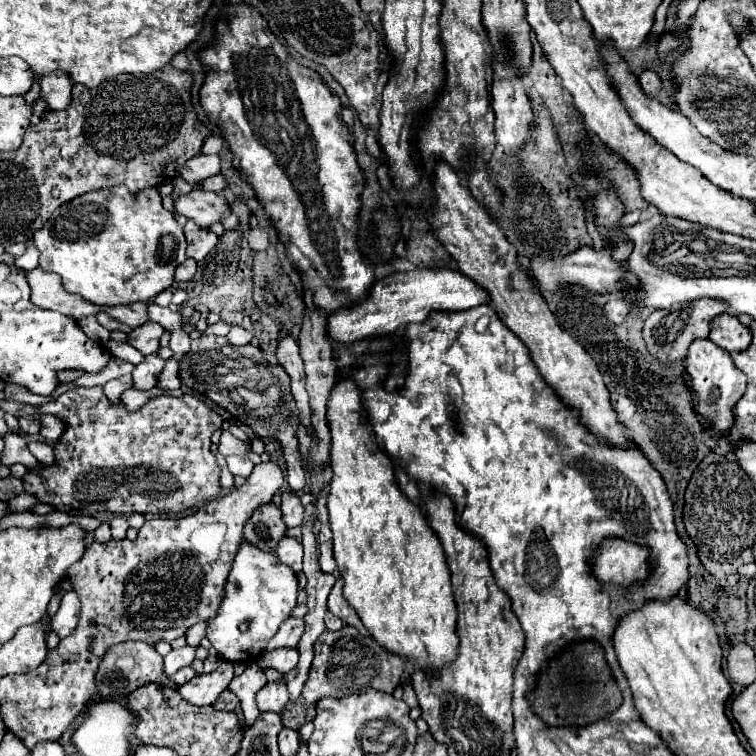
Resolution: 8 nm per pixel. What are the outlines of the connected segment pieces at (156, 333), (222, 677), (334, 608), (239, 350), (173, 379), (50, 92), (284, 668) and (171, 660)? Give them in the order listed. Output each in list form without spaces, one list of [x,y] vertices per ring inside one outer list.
[[[148,321],[136,329],[130,331],[128,335],[128,343],[132,347],[136,347],[140,353],[144,355],[152,355],[160,349],[160,335],[164,333],[164,327],[160,323]]]
[[[226,661],[218,665],[212,673],[202,673],[178,687],[184,701],[192,705],[212,705],[216,697],[226,689]]]
[[[338,577],[336,585],[332,587],[332,591],[330,591],[330,595],[328,595],[328,611],[334,613],[336,617],[340,617],[346,625],[356,627],[358,631],[366,631],[364,625],[362,625],[362,621],[360,621],[360,617],[356,615],[354,607],[350,607],[350,603],[344,599],[344,595],[342,595],[342,585],[344,585],[344,579]]]
[[[244,345],[244,347],[236,347],[234,349],[234,355],[244,355],[244,357],[253,359],[256,363],[263,361],[263,354],[258,347],[252,347],[252,345]]]
[[[170,357],[170,359],[166,361],[164,371],[162,371],[160,377],[158,377],[160,387],[164,387],[164,389],[180,389],[180,387],[182,387],[182,379],[180,379],[180,375],[178,375],[178,367],[180,367],[180,363],[178,363],[174,357]]]
[[[62,71],[44,73],[38,77],[38,85],[40,85],[40,99],[44,103],[48,103],[50,109],[58,111],[58,109],[64,109],[70,105],[72,83],[66,73],[62,73]]]
[[[282,647],[282,649],[274,649],[270,653],[264,653],[258,661],[256,661],[262,669],[272,667],[280,673],[288,673],[290,669],[296,667],[298,663],[298,649],[296,647]]]
[[[182,647],[182,649],[172,649],[166,657],[164,657],[164,675],[172,677],[172,673],[176,673],[182,667],[188,667],[194,661],[194,649],[192,647]]]

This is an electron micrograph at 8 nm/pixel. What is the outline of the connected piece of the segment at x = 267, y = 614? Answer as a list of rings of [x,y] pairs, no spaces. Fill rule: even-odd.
[[[242,541],[232,563],[218,613],[208,621],[206,637],[210,639],[214,651],[232,663],[256,661],[262,655],[262,647],[266,647],[268,639],[278,631],[278,627],[296,607],[296,593],[298,579],[290,567],[280,563],[274,553],[266,553],[252,543]],[[240,623],[246,623],[248,629],[240,631]]]

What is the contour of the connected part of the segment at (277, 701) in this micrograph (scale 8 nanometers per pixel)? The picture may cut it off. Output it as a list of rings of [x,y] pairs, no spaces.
[[[278,679],[278,681],[270,681],[266,683],[258,695],[256,695],[256,701],[258,701],[258,709],[260,711],[282,711],[286,701],[288,701],[288,687],[286,687],[286,679]]]

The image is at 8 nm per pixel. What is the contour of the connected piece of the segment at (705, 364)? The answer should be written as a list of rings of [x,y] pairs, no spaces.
[[[696,339],[686,357],[686,373],[690,377],[690,389],[694,395],[694,411],[702,415],[702,419],[710,419],[708,425],[714,429],[728,429],[734,425],[736,415],[734,407],[746,391],[746,375],[734,367],[730,353],[722,347],[714,345],[710,339]]]

